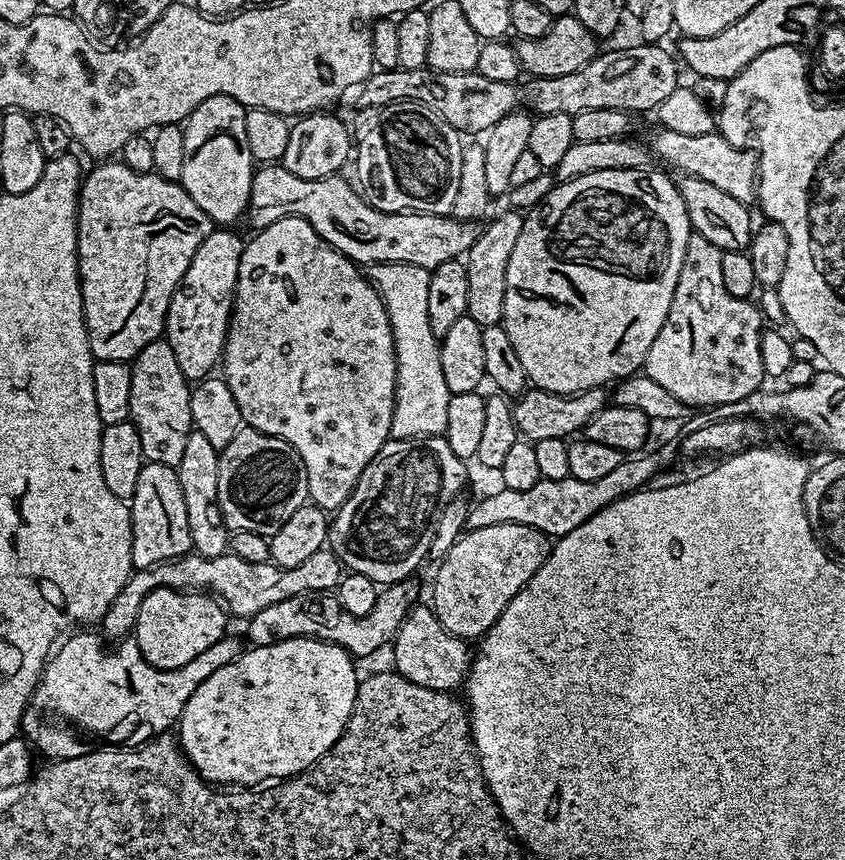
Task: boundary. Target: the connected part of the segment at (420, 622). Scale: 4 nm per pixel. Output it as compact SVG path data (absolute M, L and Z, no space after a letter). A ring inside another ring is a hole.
M417 606L408 611L408 616L396 631L391 648L395 671L410 682L435 692L451 693L456 690L452 688L459 684L461 687L468 679L468 669L472 667L474 659L473 653L468 653L469 645L457 636L450 635L428 606Z

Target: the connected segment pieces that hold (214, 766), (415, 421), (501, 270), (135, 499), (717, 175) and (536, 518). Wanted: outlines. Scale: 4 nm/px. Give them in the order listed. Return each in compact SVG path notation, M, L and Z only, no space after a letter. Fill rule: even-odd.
M290 638L274 642L270 646L252 646L241 651L239 658L230 662L230 666L222 666L222 670L210 674L210 678L206 678L206 682L202 682L202 686L198 686L194 694L190 694L190 702L186 702L186 710L182 710L178 721L178 739L184 755L188 757L196 773L213 786L260 786L265 782L279 782L289 776L299 776L332 750L334 742L338 742L348 725L348 719L354 710L358 683L356 668L352 663L353 657L342 646L314 638Z
M378 262L366 268L368 281L378 290L382 302L386 306L386 314L390 318L390 326L394 334L394 350L396 351L396 401L394 414L390 422L393 440L422 440L425 436L443 436L446 430L446 417L452 391L446 386L446 377L442 375L442 358L440 357L440 341L430 330L429 269L422 266L410 266L406 262Z
M507 211L501 216L493 215L481 227L474 246L470 246L470 250L466 253L466 306L468 307L466 315L474 318L474 322L478 322L478 326L483 329L486 326L499 324L504 319L506 266L510 266L510 254L514 254L514 245L517 244L524 225L524 216L519 211Z
M145 463L142 474L138 474L138 490L134 490L130 507L133 569L149 568L158 562L166 562L192 551L190 522L186 518L186 498L182 498L182 486L176 469L165 464Z
M657 127L657 132L650 139L651 155L674 167L679 173L693 175L713 186L718 186L723 193L730 194L738 202L751 205L756 200L756 181L758 168L740 148L735 148L728 141L727 135L713 130L710 133L697 135L678 134L675 130Z
M660 448L657 452L645 451L631 458L621 459L620 465L611 474L597 478L595 482L582 482L573 476L566 476L560 481L540 479L530 490L510 490L503 486L497 492L481 498L468 509L466 518L467 530L482 530L482 526L502 526L503 524L521 524L543 532L549 538L559 538L570 534L570 530L578 530L582 522L594 518L598 510L610 506L618 498L629 496L632 492L641 491L651 485L652 480L663 468L672 464L672 452L668 448Z

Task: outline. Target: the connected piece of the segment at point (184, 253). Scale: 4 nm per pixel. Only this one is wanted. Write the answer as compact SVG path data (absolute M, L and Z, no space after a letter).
M100 162L92 173L83 177L80 186L80 201L76 209L76 253L78 254L78 270L80 271L80 289L82 290L82 302L84 303L84 321L88 331L88 341L93 357L100 362L131 362L136 355L150 342L161 339L164 334L164 323L170 306L170 298L174 290L180 286L182 278L186 274L186 266L190 266L190 258L194 258L194 250L206 242L208 235L214 231L212 220L206 214L206 210L199 208L186 194L186 190L180 187L174 180L163 180L155 171L135 172L123 162Z

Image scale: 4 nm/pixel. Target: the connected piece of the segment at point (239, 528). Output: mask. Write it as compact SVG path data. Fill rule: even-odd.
M245 426L220 452L218 502L232 532L253 532L270 538L307 500L308 479L302 458L282 438Z

